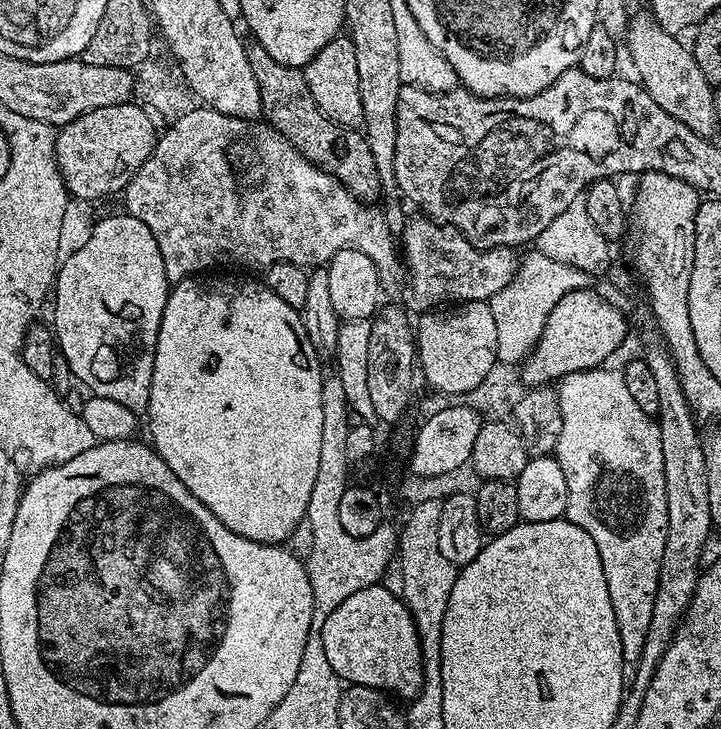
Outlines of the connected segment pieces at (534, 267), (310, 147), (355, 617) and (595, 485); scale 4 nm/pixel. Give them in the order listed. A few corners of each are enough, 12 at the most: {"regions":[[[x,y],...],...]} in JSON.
{"regions":[[[539,250],[488,301],[501,365],[524,361],[588,273]],[[247,49],[260,111],[365,202],[382,195],[363,131],[318,110],[301,69]],[[383,583],[322,626],[345,685],[411,698],[424,681],[408,605]],[[608,366],[559,381],[564,516],[625,661],[660,585],[660,426]]]}

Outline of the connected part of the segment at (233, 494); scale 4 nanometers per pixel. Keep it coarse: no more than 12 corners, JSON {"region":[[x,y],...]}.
{"region":[[263,282],[169,291],[150,444],[283,545],[322,447],[321,357]]}

